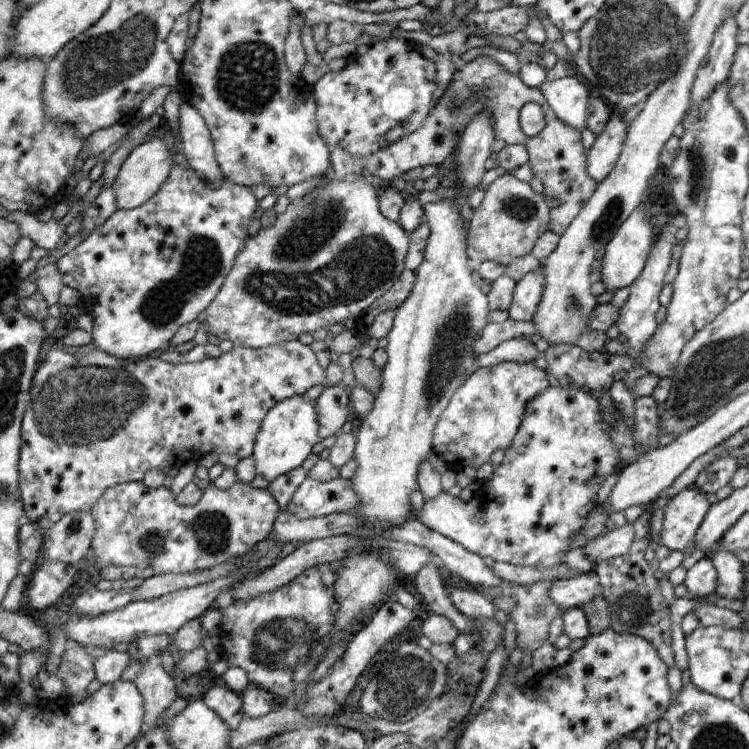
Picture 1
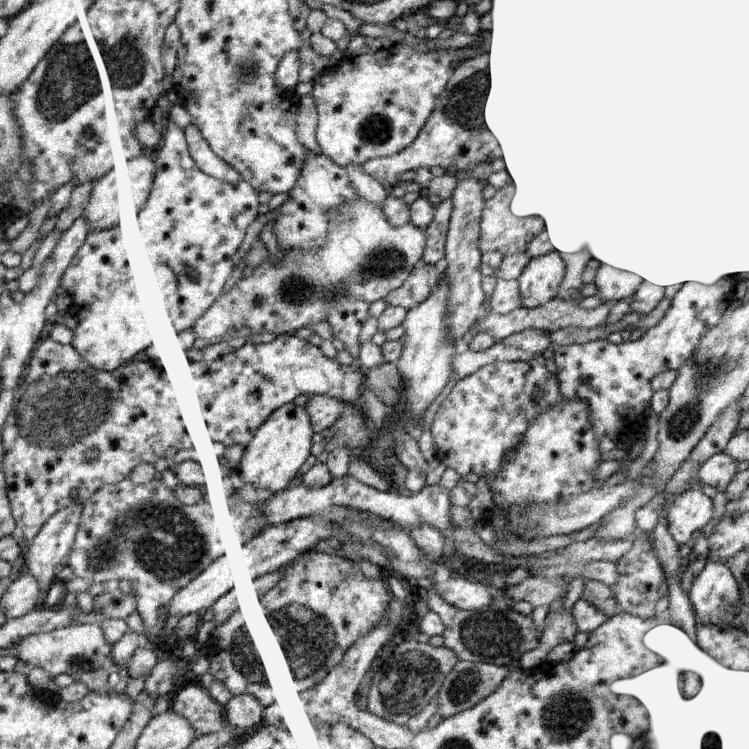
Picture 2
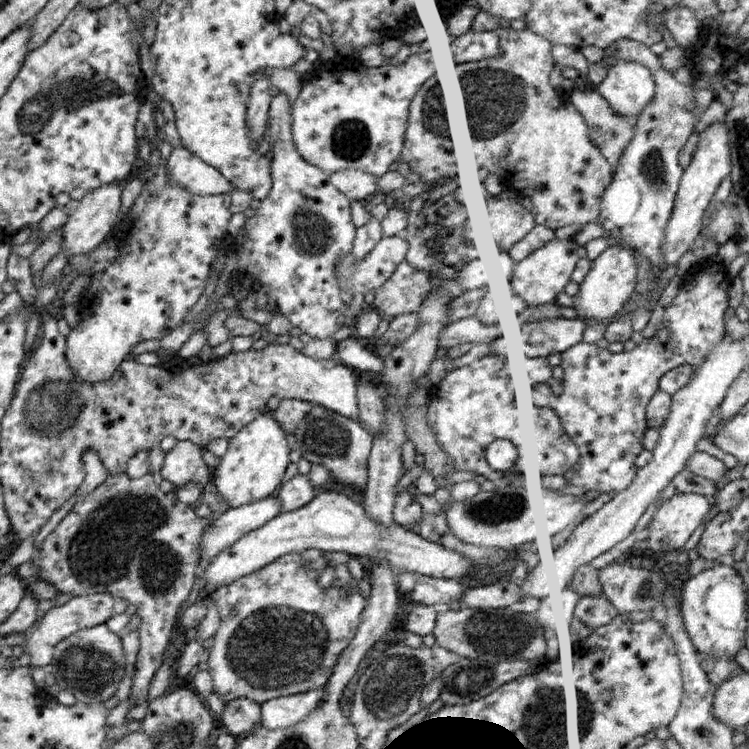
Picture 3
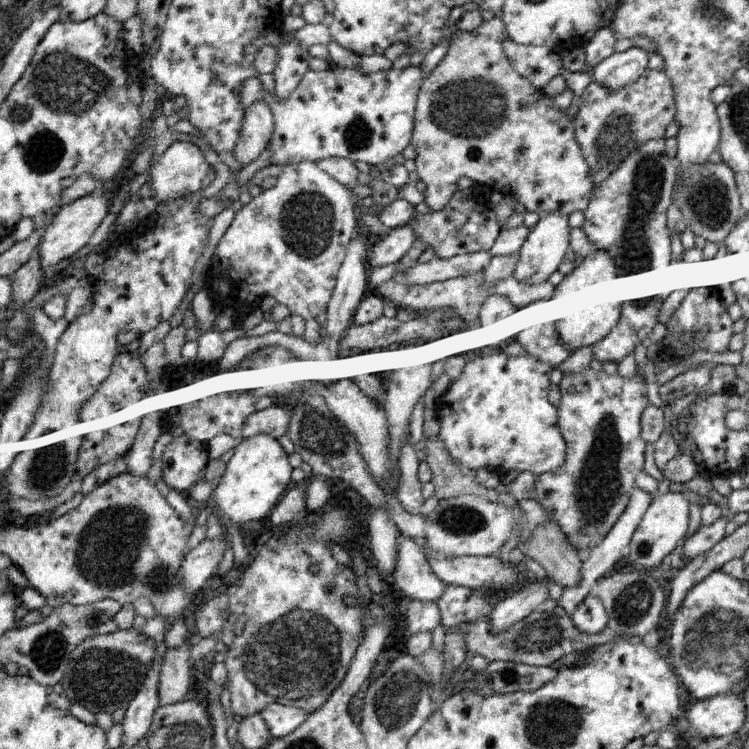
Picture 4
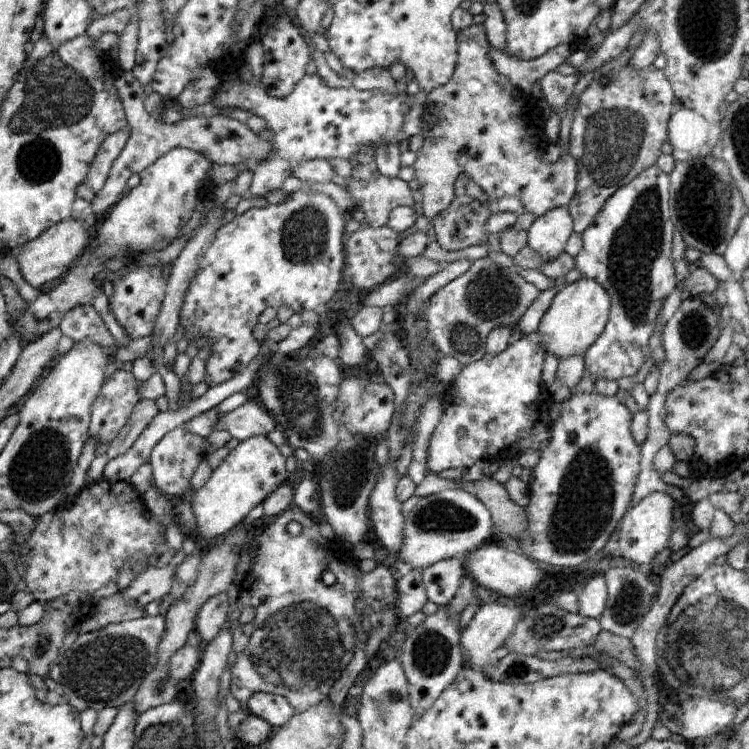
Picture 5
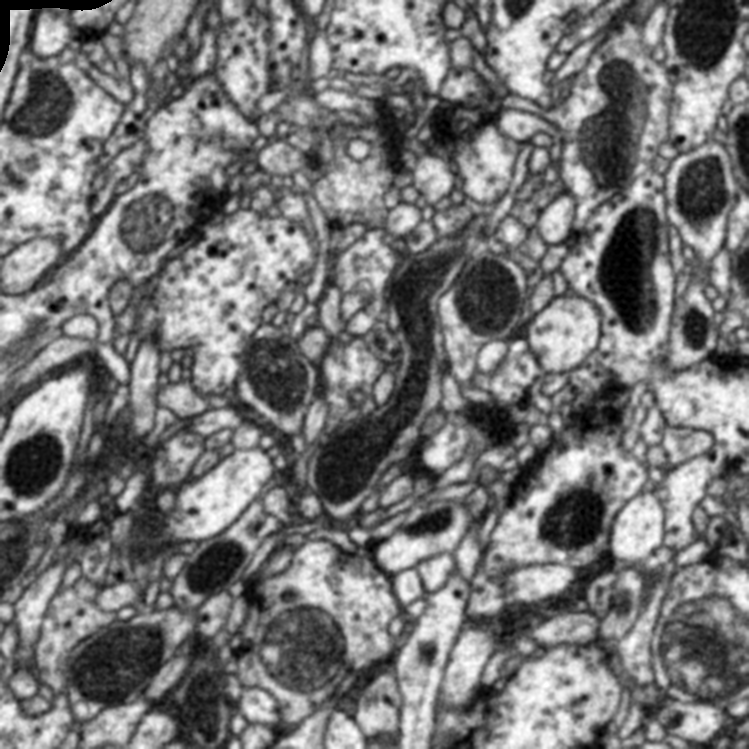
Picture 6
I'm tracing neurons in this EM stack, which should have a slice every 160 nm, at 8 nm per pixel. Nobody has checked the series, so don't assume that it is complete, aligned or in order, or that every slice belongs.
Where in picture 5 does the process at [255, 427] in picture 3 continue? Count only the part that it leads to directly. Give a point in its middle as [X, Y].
[254, 471]

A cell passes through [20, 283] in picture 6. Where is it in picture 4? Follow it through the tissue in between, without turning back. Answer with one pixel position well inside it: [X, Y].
[71, 228]

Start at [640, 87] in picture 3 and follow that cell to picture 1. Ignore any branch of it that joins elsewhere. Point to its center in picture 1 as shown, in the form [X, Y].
[602, 159]

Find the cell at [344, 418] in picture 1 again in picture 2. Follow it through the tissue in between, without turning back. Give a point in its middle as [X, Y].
[326, 413]

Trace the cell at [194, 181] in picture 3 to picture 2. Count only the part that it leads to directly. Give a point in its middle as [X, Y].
[200, 148]

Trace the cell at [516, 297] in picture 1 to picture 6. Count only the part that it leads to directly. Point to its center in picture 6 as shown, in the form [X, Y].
[555, 224]

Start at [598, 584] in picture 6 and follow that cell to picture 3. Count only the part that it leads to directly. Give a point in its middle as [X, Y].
[596, 611]

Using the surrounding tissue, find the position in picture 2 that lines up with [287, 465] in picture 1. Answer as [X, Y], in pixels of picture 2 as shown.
[292, 463]

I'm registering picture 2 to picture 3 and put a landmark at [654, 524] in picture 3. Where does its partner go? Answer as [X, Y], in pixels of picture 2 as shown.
[654, 523]

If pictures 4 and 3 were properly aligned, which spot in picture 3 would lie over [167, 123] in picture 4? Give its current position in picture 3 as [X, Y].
[160, 133]

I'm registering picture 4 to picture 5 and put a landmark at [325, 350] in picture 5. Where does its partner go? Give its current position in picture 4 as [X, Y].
[323, 342]

